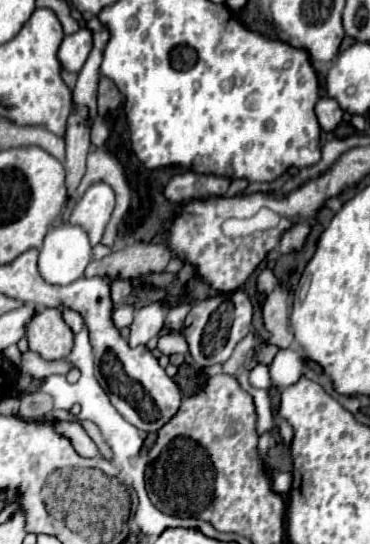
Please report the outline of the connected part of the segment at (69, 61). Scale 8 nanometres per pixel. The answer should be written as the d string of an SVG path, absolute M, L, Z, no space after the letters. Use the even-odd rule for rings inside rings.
M87 27L79 29L73 35L67 35L59 47L59 53L57 53L63 69L79 71L83 67L83 63L87 61L91 47L93 47L93 35Z

